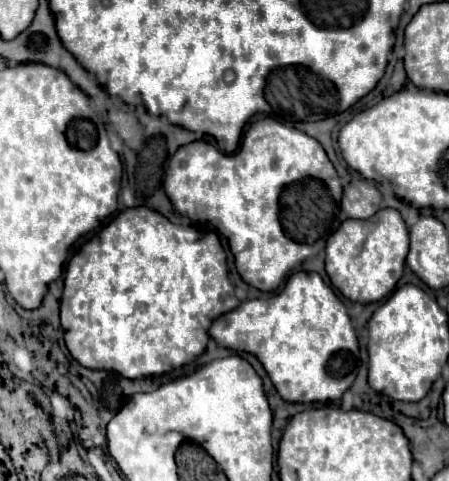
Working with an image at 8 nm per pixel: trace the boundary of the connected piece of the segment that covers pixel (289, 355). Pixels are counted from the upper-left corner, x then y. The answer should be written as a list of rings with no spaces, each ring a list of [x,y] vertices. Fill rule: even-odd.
[[[295,272],[279,294],[241,302],[229,314],[223,314],[221,318],[213,320],[209,336],[223,348],[257,356],[257,360],[269,374],[275,390],[285,402],[339,400],[357,376],[357,372],[353,372],[359,364],[359,342],[355,328],[343,302],[335,296],[335,292],[323,282],[317,272]]]

